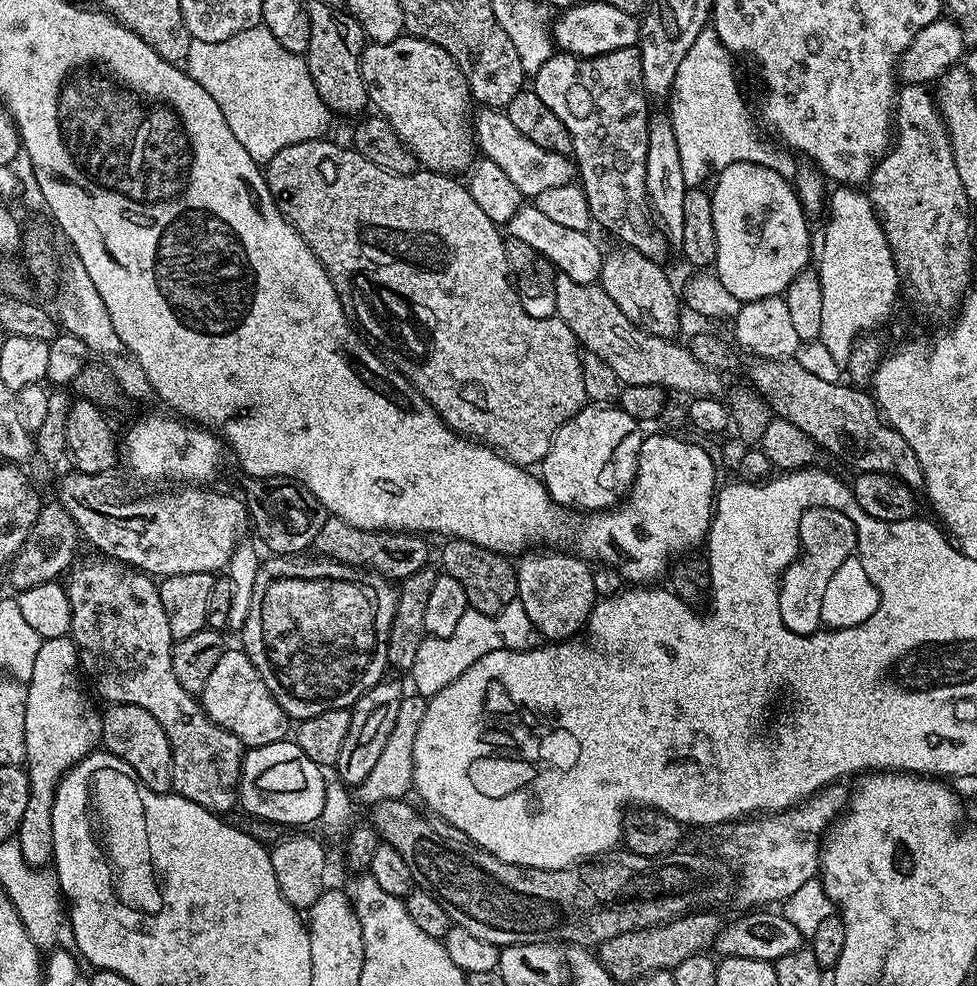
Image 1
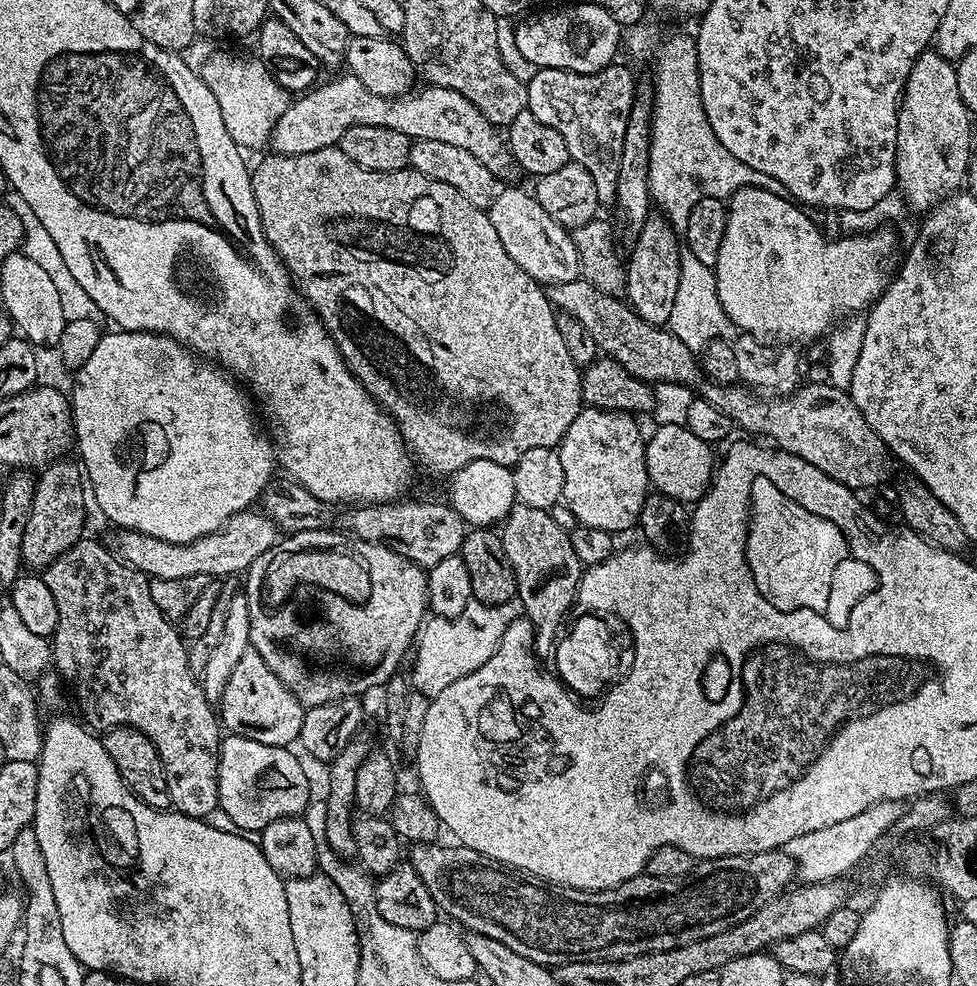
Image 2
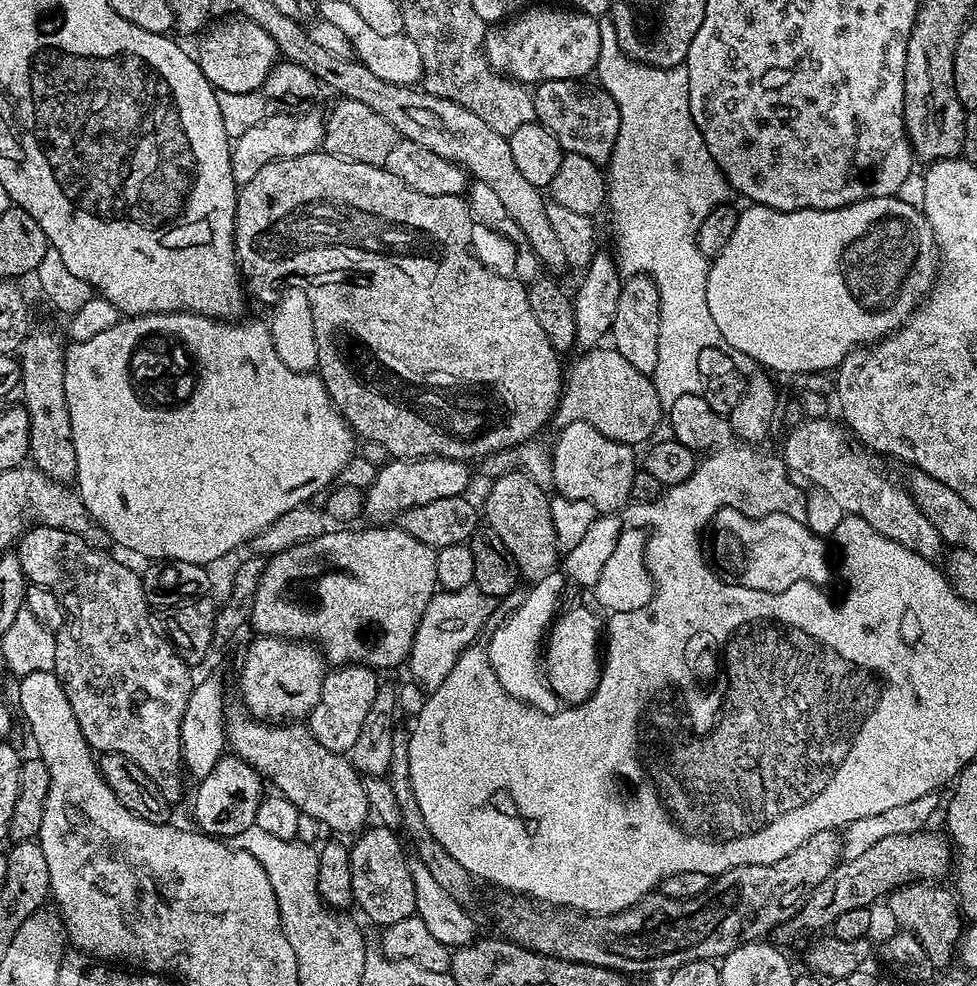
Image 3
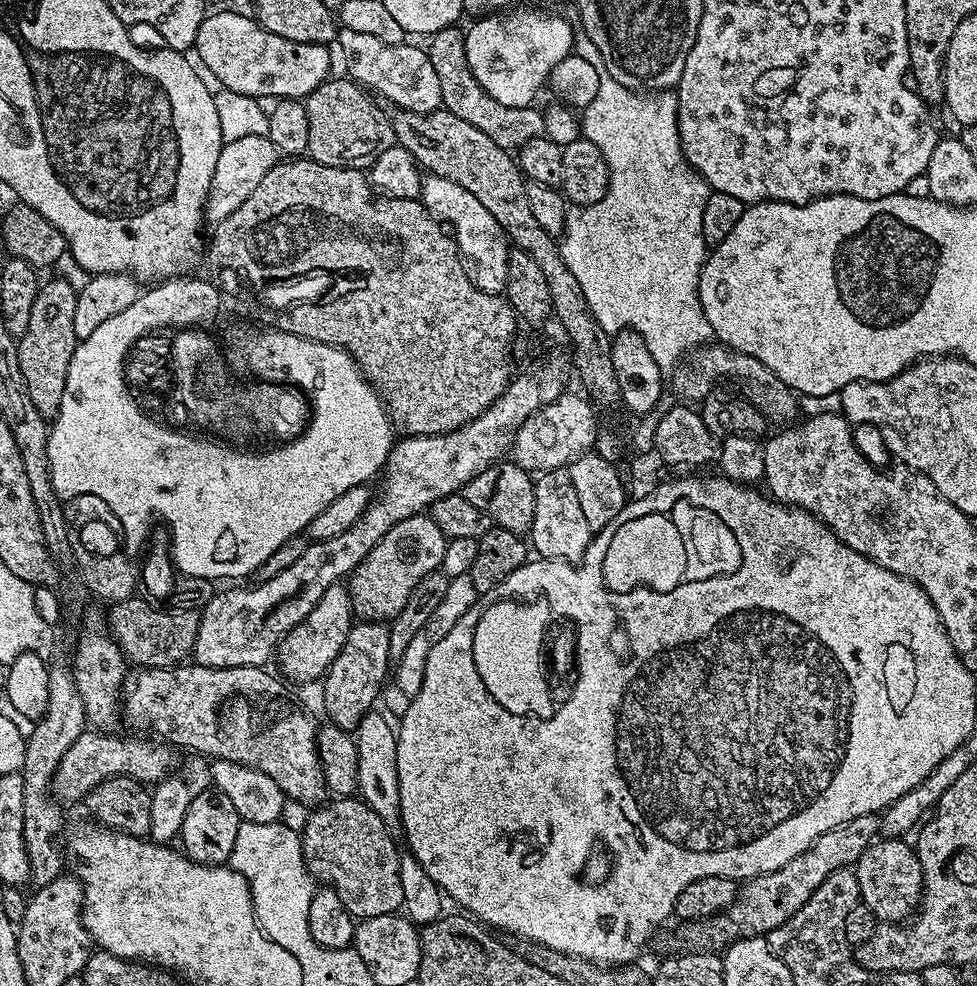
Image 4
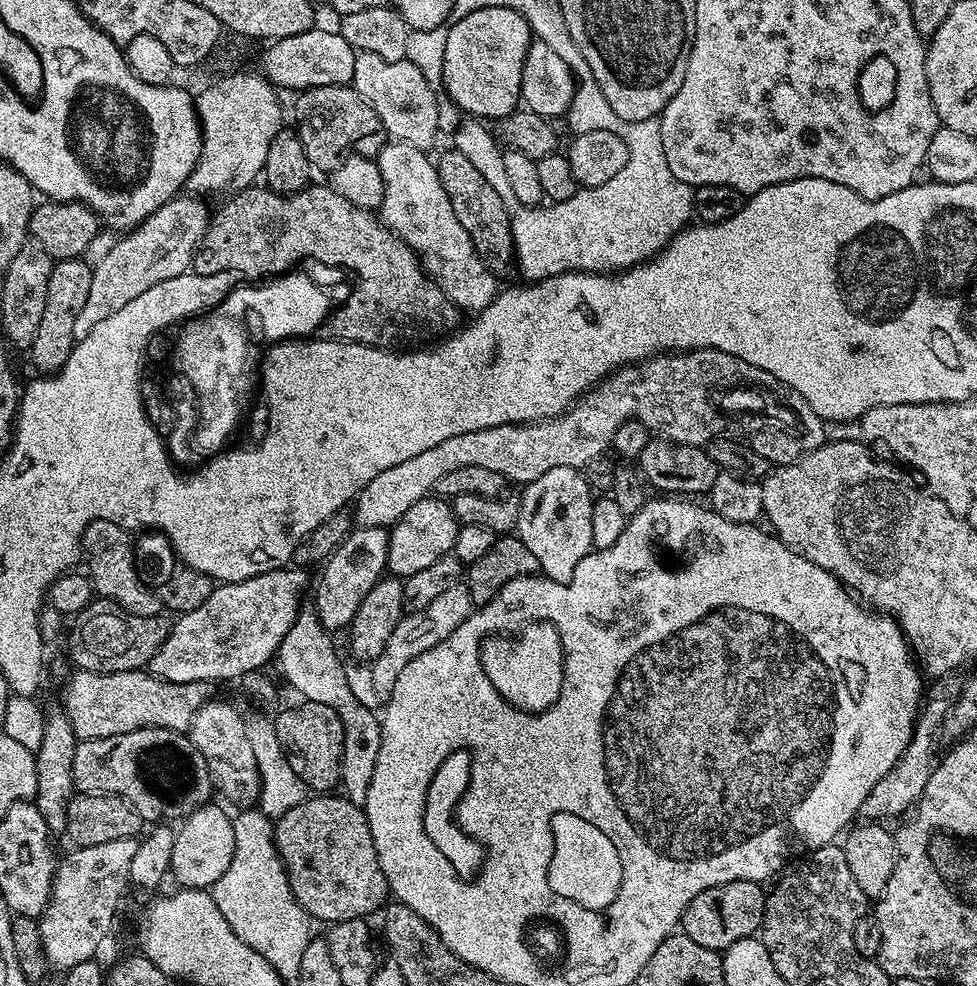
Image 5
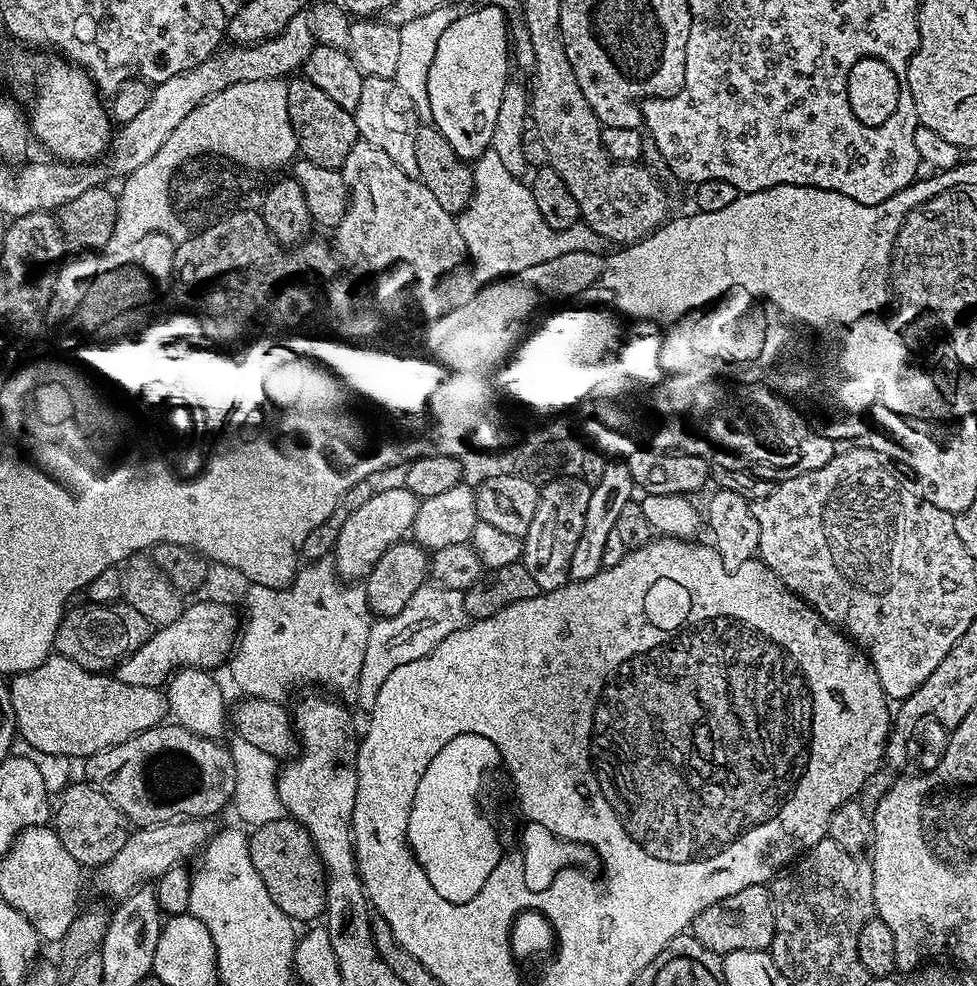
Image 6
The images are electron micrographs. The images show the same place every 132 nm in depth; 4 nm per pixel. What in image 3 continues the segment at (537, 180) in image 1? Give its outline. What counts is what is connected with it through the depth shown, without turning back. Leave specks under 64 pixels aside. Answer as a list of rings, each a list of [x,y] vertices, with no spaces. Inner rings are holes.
[[[315,110],[301,112],[299,114],[279,114],[280,116],[265,115],[258,126],[250,126],[246,134],[235,137],[232,144],[232,176],[237,185],[243,186],[266,166],[275,160],[294,158],[302,154],[310,154],[317,151],[324,143],[324,121]]]

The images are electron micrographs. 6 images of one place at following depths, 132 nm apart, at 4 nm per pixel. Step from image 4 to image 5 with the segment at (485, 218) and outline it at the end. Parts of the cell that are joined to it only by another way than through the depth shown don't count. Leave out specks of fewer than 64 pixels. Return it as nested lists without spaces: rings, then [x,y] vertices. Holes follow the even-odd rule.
[[[385,143],[383,150],[375,157],[384,183],[384,197],[378,215],[384,227],[391,230],[395,236],[399,236],[416,253],[425,273],[444,291],[448,300],[461,310],[469,308],[472,314],[479,314],[496,297],[497,277],[488,271],[484,261],[477,256],[476,247],[472,245],[472,236],[466,234],[466,230],[462,230],[462,222],[454,218],[454,206],[450,206],[450,198],[446,198],[446,190],[442,190],[435,163],[431,159],[428,161],[428,155],[425,149],[415,148],[409,144]]]

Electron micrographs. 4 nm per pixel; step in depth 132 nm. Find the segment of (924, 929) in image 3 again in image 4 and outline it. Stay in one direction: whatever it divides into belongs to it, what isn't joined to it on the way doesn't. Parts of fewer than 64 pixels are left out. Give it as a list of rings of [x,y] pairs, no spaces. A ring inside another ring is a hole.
[[[900,838],[877,839],[854,865],[861,903],[874,911],[879,923],[903,923],[919,909],[924,875],[915,849],[906,843]]]

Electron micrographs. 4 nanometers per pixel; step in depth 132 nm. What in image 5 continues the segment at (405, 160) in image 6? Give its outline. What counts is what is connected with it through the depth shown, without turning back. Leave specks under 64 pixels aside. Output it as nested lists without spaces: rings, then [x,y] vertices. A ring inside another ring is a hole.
[[[359,52],[355,58],[351,87],[372,107],[374,114],[378,114],[385,133],[393,141],[409,144],[415,148],[431,149],[432,139],[436,136],[436,127],[440,124],[440,108],[436,105],[438,92],[423,77],[422,70],[418,66],[405,59],[390,63],[379,57],[378,54]]]

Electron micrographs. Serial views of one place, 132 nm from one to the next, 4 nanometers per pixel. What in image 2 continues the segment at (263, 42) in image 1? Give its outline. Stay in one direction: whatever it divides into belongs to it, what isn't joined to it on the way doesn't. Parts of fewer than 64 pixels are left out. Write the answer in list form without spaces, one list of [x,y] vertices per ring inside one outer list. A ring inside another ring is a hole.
[[[220,52],[217,56],[212,56],[204,65],[199,65],[198,71],[200,77],[210,86],[210,94],[218,98],[218,110],[222,110],[222,122],[226,122],[226,131],[229,132],[230,138],[241,150],[248,148],[260,148],[269,143],[272,139],[274,126],[282,114],[286,114],[290,103],[290,94],[279,82],[270,74],[270,70],[258,58],[247,60],[244,56],[231,56],[228,52]]]

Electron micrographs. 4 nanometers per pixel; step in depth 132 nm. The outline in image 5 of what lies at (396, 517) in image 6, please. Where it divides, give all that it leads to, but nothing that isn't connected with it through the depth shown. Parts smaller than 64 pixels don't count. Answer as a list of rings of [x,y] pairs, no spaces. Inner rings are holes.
[[[353,527],[334,554],[324,561],[319,569],[320,581],[314,591],[317,616],[322,627],[344,630],[351,625],[354,614],[358,614],[358,606],[362,606],[362,598],[366,598],[366,594],[370,594],[370,590],[374,590],[374,586],[385,575],[388,566],[388,534],[387,527]]]

